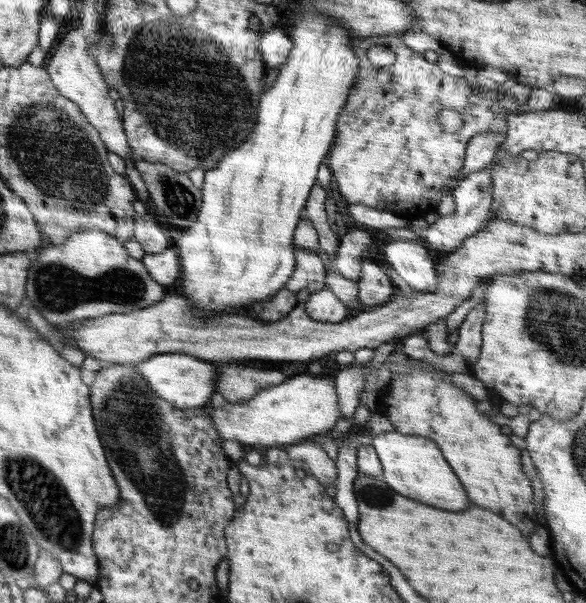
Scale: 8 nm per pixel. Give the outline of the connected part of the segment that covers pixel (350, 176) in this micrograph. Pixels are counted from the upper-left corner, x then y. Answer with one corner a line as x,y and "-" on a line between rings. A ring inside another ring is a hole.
395,34
355,38
350,49
357,56
359,69
355,85
347,97
347,105
337,117
335,141
330,153
329,169
337,181
339,193
351,203
361,203
378,209
390,211
395,216
427,217
436,215
444,191
452,190
459,184
458,175
464,166
467,143
474,135
485,132
505,132
510,112
497,103
499,93
489,91
486,97
473,93
466,77
455,77
443,73
437,64
430,63
423,54
407,47
399,38
399,73
379,73
379,67
367,59
366,53
373,45
397,47
-
443,109
453,109
461,115
463,126
459,131
443,131
439,126
439,113

